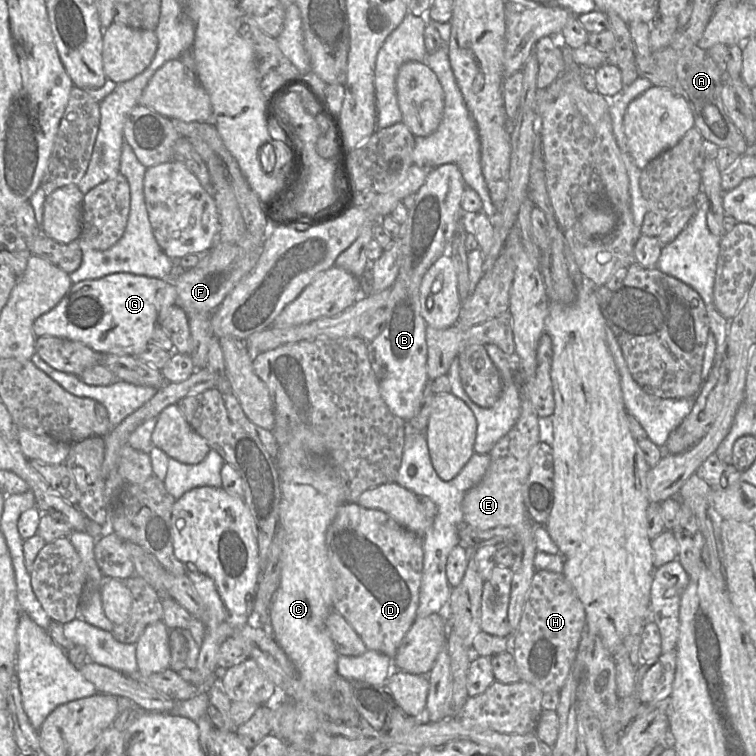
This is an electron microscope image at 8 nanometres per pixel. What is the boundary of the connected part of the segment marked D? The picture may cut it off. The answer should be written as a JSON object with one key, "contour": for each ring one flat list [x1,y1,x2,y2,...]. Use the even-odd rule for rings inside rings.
{"contour":[[343,503,327,529,326,546,334,584,333,610,339,612,353,627,367,650,394,657,416,619,423,570,421,536,381,510,364,508,357,503]]}

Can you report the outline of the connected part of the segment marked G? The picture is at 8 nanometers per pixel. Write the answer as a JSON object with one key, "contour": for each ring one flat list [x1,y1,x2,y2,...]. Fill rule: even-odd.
{"contour":[[113,273,72,284,60,302,33,323,36,337,56,336,81,342,99,353,136,356,177,302,174,283,131,273]]}

